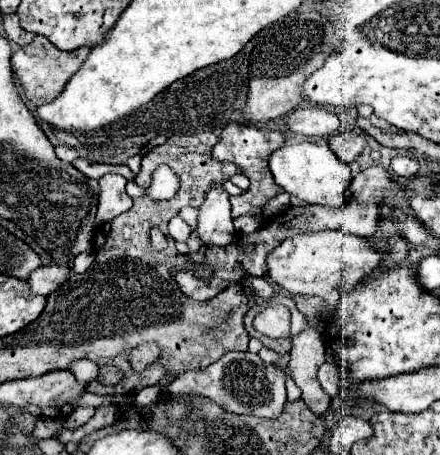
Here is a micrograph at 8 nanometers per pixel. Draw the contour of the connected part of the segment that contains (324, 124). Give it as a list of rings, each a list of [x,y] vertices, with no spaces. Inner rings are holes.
[[[299,107],[289,117],[289,129],[305,137],[329,139],[341,131],[341,121],[323,107]]]

